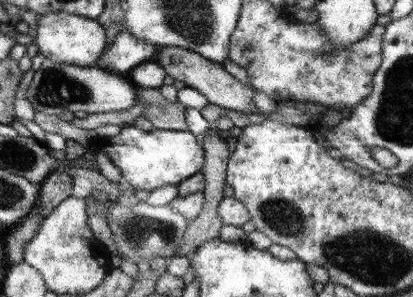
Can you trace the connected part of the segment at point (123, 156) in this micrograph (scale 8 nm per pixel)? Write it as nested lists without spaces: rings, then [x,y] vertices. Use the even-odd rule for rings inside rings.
[[[135,125],[126,126],[118,135],[92,140],[90,147],[104,148],[110,159],[122,171],[122,180],[136,191],[150,193],[161,186],[175,185],[196,175],[204,165],[204,147],[198,143],[196,134],[184,131],[153,128],[144,131]]]

